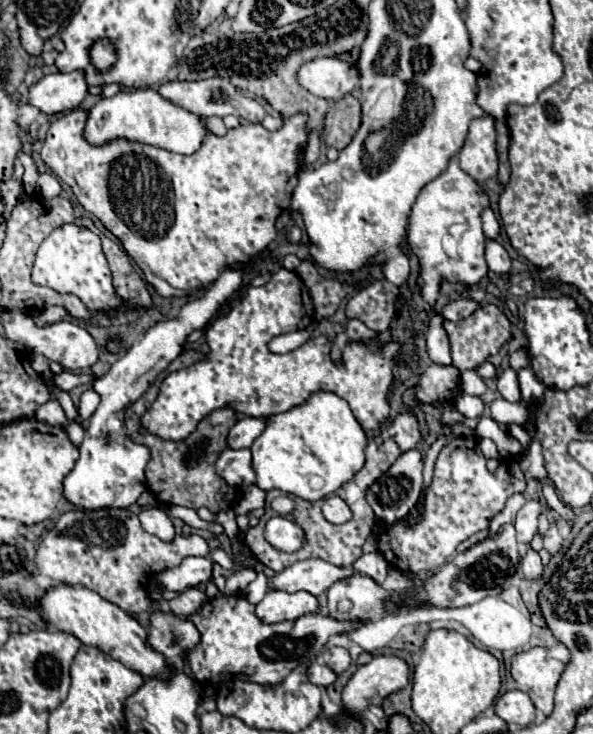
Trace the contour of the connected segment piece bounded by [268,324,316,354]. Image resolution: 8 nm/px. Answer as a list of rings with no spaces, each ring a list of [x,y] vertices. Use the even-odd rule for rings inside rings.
[[[312,324],[312,326],[308,326],[308,328],[304,328],[304,330],[300,330],[300,332],[288,332],[288,334],[282,334],[282,336],[276,336],[276,338],[272,338],[270,340],[270,350],[272,352],[278,352],[278,354],[284,354],[284,352],[290,352],[290,350],[294,350],[294,348],[298,348],[298,346],[302,346],[310,336],[312,336],[312,332],[316,330],[316,324]]]

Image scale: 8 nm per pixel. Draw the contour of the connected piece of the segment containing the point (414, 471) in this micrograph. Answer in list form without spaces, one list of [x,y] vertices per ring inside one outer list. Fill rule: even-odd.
[[[412,448],[412,450],[404,452],[404,454],[400,454],[400,458],[394,462],[394,466],[386,474],[380,476],[380,482],[374,482],[368,488],[366,498],[368,498],[376,518],[382,524],[390,526],[396,520],[402,520],[410,512],[410,508],[418,502],[418,496],[422,492],[422,466],[424,466],[422,454],[416,448]]]

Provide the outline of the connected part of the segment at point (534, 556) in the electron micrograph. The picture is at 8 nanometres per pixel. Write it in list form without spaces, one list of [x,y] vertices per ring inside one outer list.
[[[532,548],[526,550],[526,556],[522,558],[522,572],[526,578],[540,578],[542,576],[542,560],[536,550],[532,550]]]

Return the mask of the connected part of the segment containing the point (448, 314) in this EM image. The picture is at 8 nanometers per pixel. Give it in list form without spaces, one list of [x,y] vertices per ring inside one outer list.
[[[458,298],[454,302],[448,302],[444,306],[444,318],[446,320],[452,320],[452,322],[458,322],[462,318],[468,318],[480,304],[474,302],[472,298]]]

